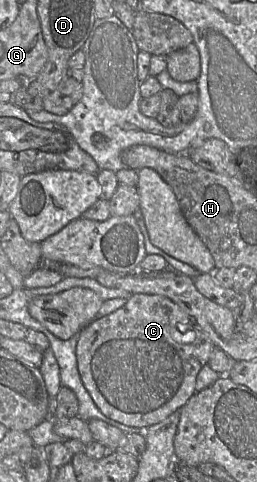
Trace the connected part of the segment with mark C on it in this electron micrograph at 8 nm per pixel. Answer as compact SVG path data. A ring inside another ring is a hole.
M130 294L125 305L93 319L79 333L76 345L81 380L96 406L108 418L131 427L149 427L180 410L196 393L196 378L216 346L195 321L161 295Z

